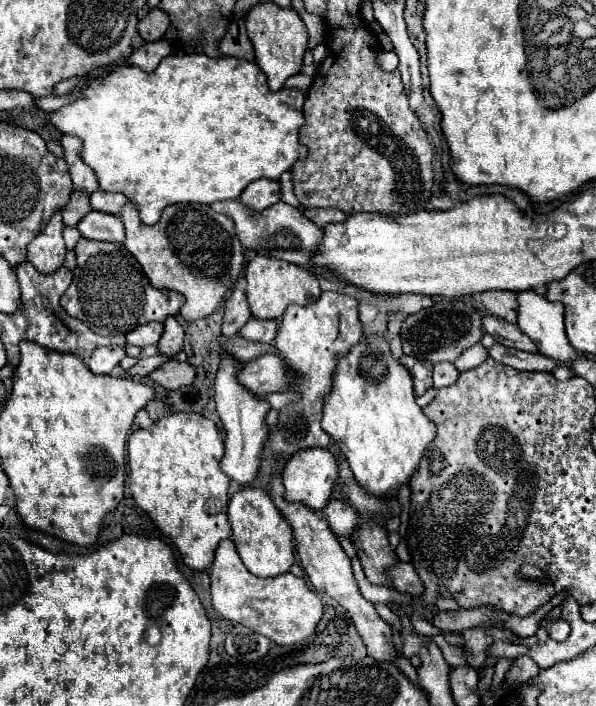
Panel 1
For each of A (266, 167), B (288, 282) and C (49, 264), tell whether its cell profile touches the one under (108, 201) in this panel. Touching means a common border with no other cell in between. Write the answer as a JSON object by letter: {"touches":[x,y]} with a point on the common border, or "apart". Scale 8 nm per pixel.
{"A":{"touches":[115,191]},"B":"apart","C":"apart"}

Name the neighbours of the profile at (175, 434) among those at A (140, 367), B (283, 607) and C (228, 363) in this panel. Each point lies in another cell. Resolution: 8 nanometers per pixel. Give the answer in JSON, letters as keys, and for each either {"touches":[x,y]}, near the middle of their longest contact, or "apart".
{"A":"apart","B":{"touches":[215,550]},"C":{"touches":[220,465]}}

